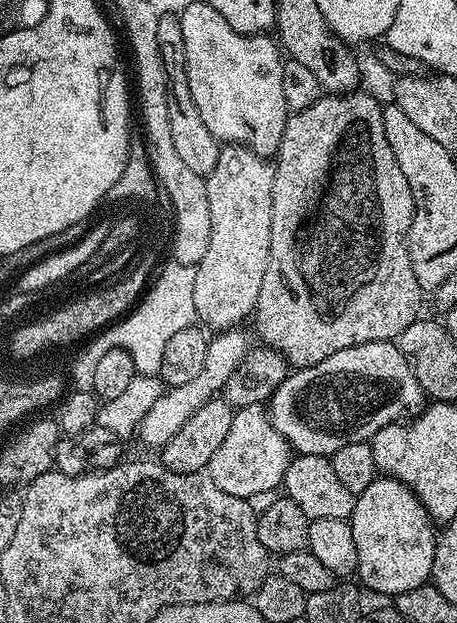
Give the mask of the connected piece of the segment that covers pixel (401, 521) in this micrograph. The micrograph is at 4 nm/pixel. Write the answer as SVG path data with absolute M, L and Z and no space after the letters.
M385 476L375 478L372 484L368 484L368 488L364 488L364 492L355 497L354 511L348 521L352 528L352 537L356 539L356 578L367 591L370 589L378 594L397 596L404 592L412 592L412 588L420 588L431 581L434 572L434 553L439 544L436 530L434 534L436 523L421 500L400 480Z

